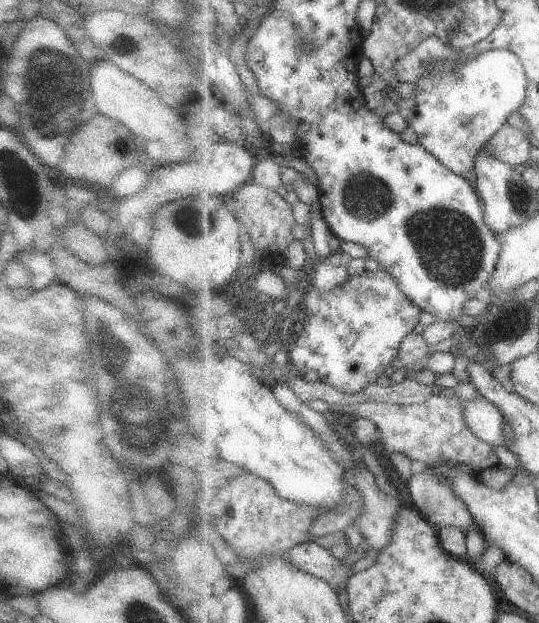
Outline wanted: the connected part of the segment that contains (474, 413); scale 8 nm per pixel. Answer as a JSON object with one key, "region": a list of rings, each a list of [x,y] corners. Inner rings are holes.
{"region":[[[487,398],[465,401],[466,423],[482,440],[510,449],[511,441],[506,437],[504,413]]]}

